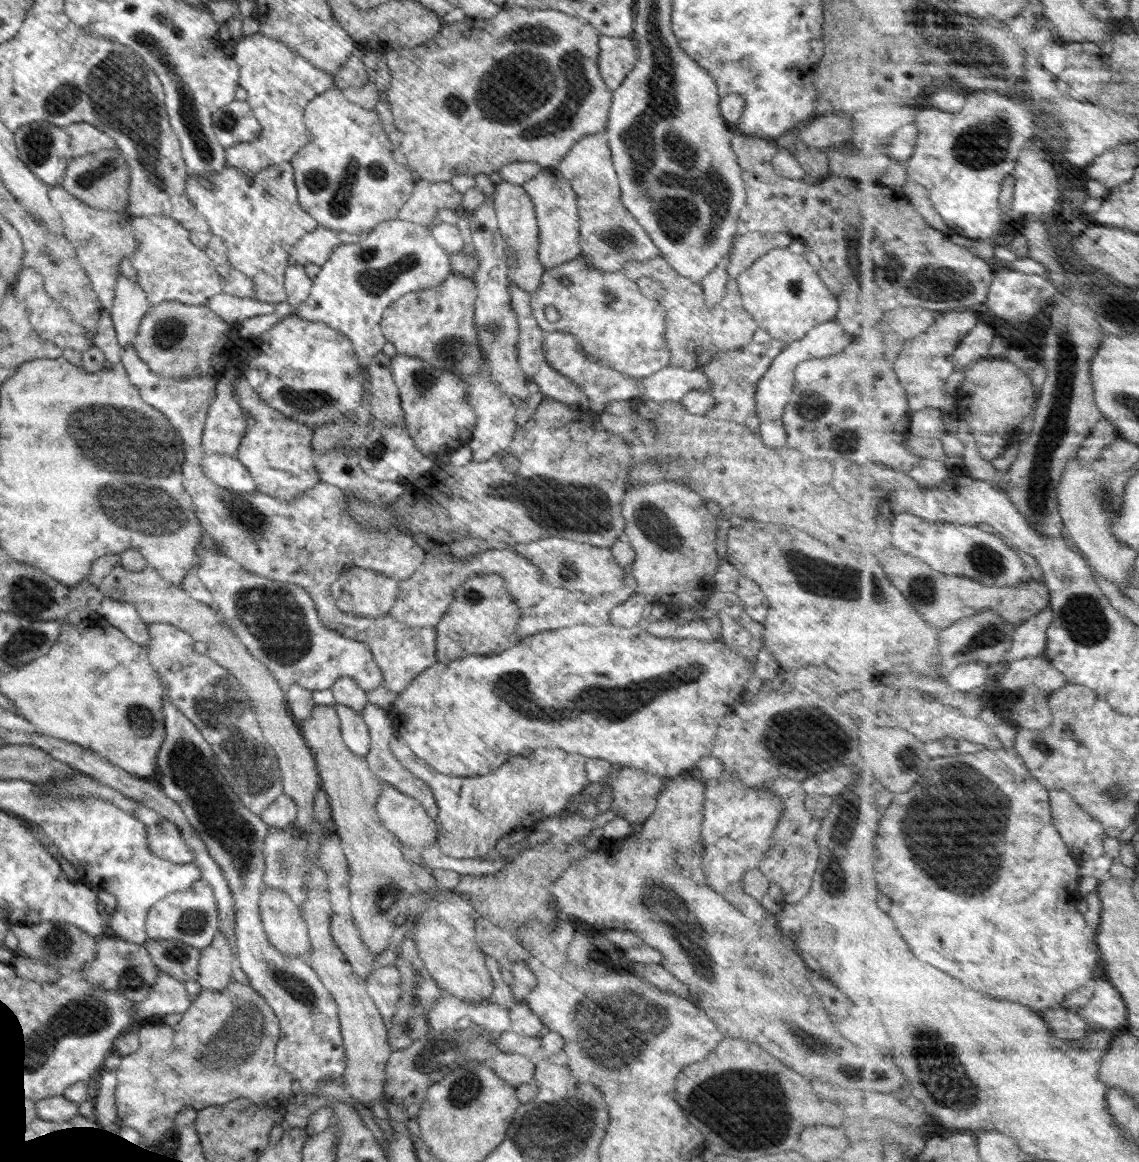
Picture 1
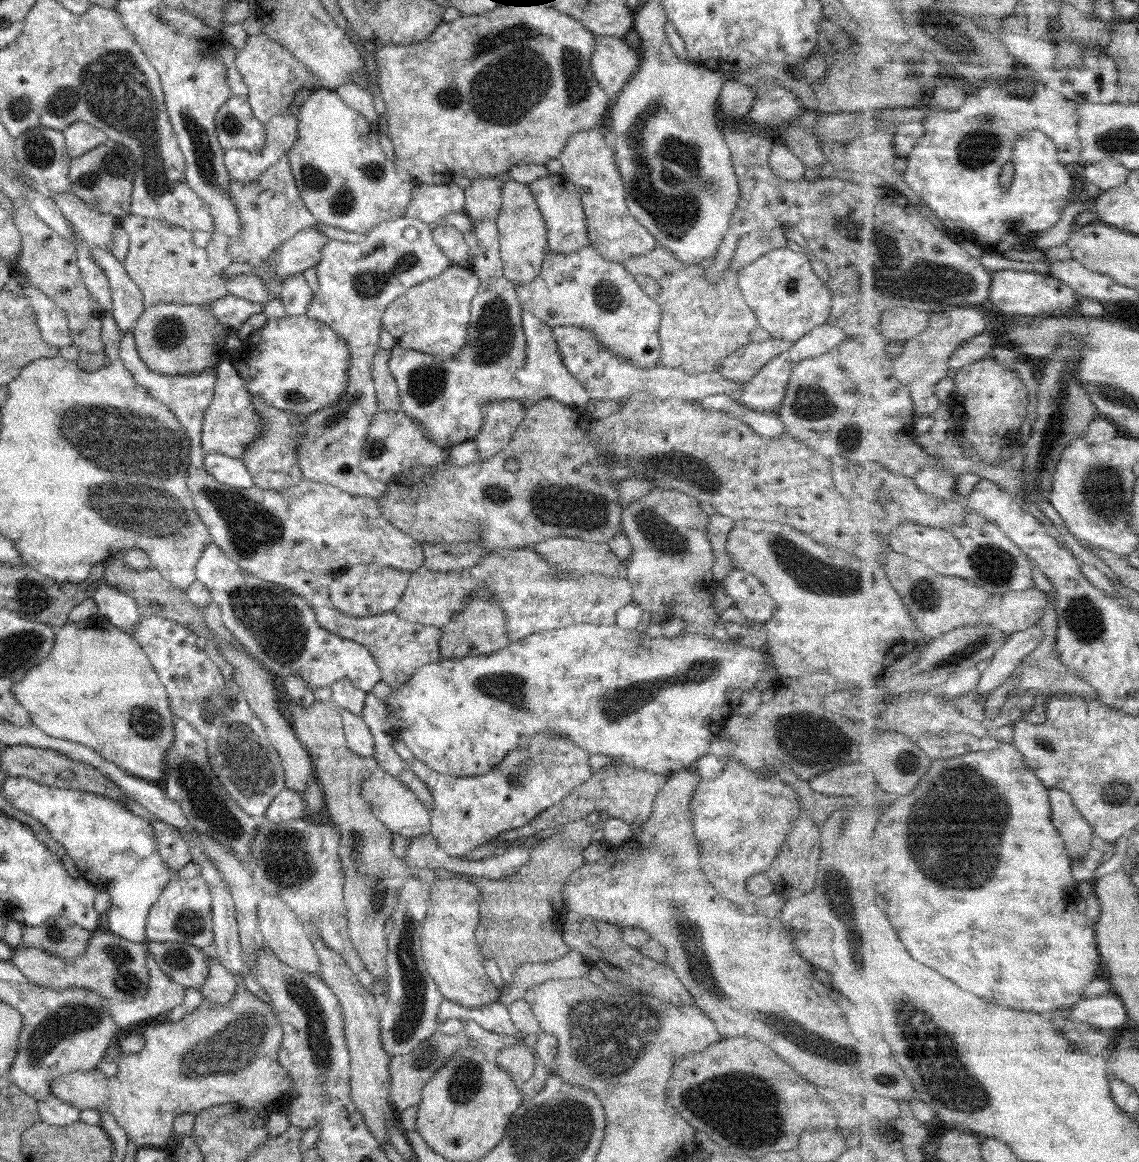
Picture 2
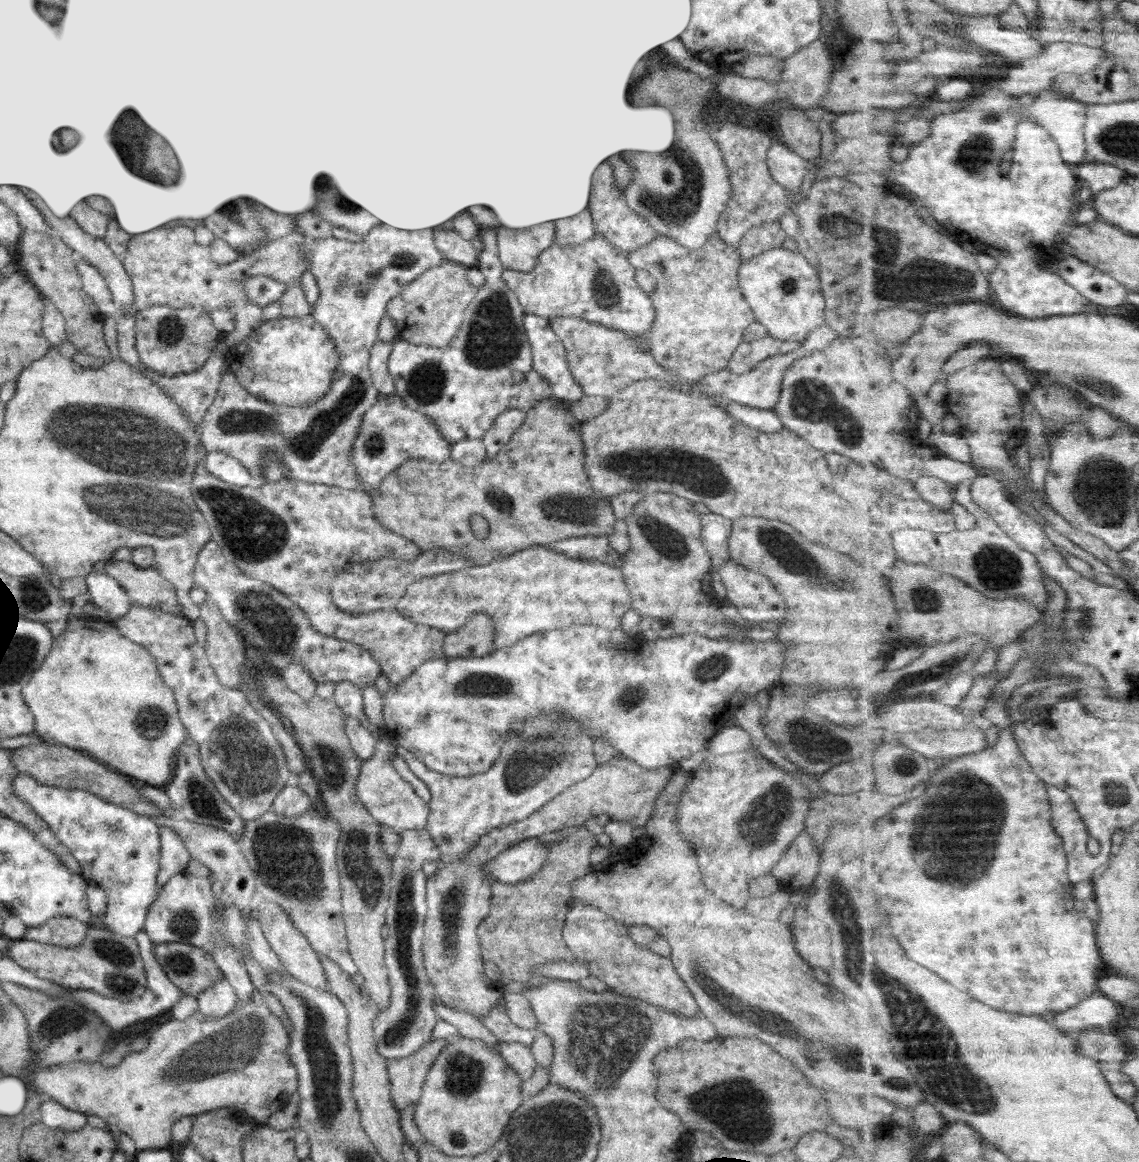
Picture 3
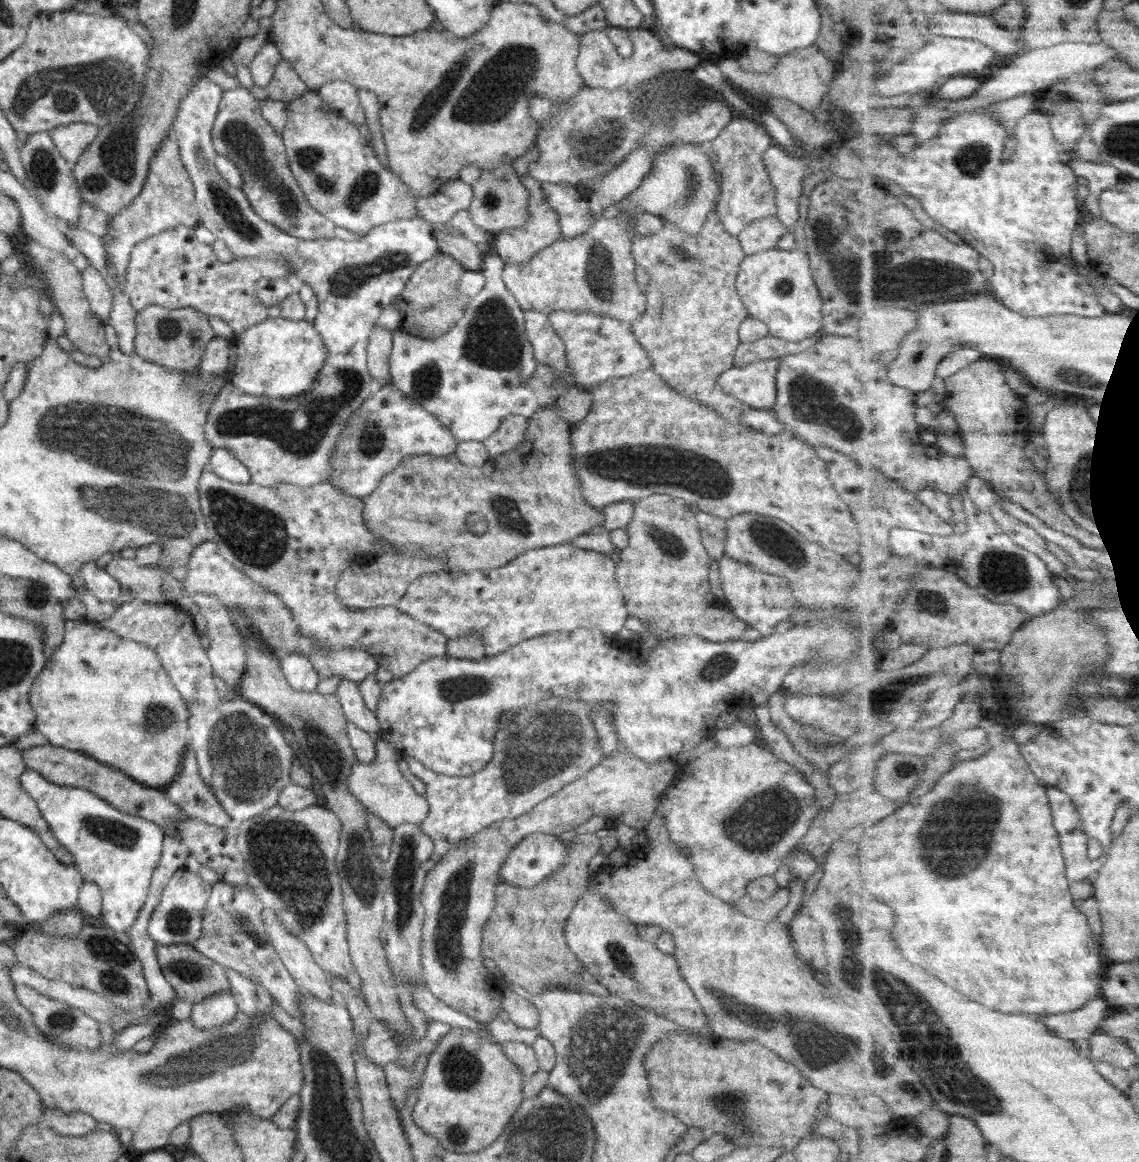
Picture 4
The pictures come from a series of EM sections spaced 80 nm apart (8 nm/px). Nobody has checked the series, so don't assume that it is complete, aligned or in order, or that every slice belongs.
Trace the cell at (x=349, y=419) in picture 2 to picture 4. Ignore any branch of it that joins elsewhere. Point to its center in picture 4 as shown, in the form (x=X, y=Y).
(x=292, y=441)

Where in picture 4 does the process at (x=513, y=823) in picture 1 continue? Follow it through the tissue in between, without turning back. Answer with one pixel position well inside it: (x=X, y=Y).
(x=545, y=746)

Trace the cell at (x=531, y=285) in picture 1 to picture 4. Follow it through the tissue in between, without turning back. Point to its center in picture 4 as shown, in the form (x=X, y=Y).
(x=517, y=245)

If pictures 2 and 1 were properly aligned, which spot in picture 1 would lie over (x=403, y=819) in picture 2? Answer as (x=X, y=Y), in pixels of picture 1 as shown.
(x=403, y=819)

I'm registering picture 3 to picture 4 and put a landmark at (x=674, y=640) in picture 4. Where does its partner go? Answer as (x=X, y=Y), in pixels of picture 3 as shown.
(x=674, y=640)

